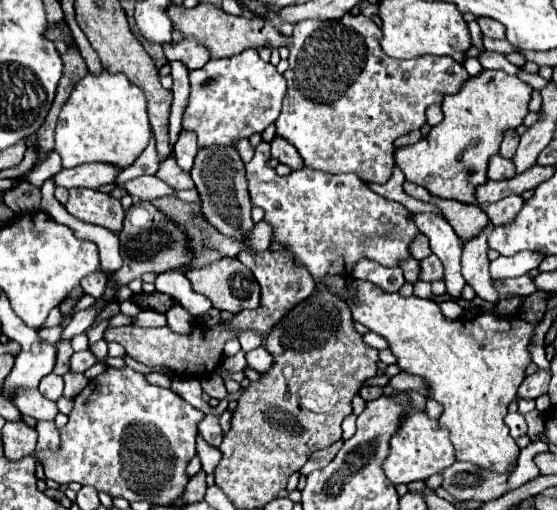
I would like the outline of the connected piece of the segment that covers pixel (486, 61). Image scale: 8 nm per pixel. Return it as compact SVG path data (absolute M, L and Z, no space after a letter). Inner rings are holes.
M484 50L484 52L480 52L478 62L482 64L482 68L488 68L488 70L504 70L506 74L512 74L512 76L516 76L516 72L518 72L518 68L514 64L510 64L506 60L506 56L502 56L498 52Z

